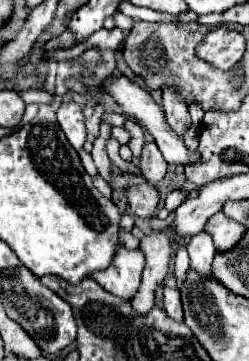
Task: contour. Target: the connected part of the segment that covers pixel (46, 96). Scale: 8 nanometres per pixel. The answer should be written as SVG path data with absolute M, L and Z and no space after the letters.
M17 89L21 99L29 105L29 103L51 103L53 101L53 93L43 93L43 91L37 91L37 89Z

